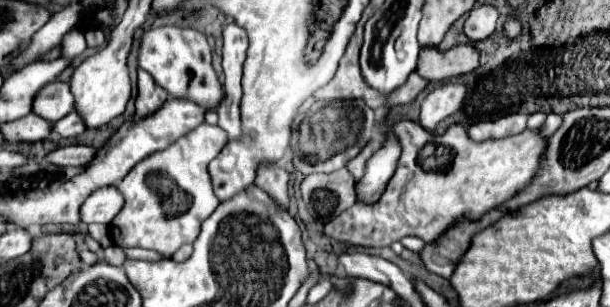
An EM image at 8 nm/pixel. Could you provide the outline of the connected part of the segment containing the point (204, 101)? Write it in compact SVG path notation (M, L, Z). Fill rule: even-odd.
M157 27L141 35L139 65L173 97L185 97L201 105L203 109L213 109L221 99L221 85L211 65L211 47L203 33L195 29L181 27Z

